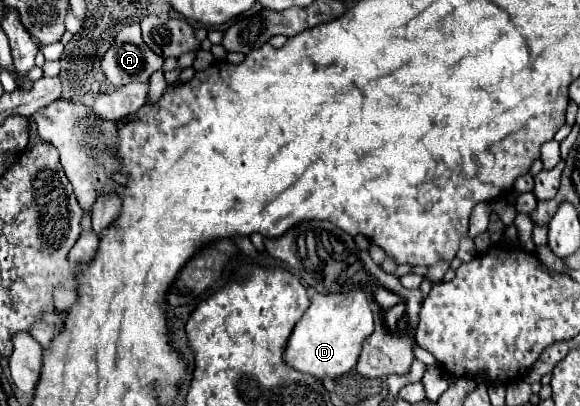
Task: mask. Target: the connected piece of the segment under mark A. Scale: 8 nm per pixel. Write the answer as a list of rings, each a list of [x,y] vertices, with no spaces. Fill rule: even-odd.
[[[124,26],[108,52],[102,56],[102,72],[114,86],[126,86],[130,82],[148,82],[150,74],[160,70],[164,58],[156,56],[142,40],[140,26]]]

